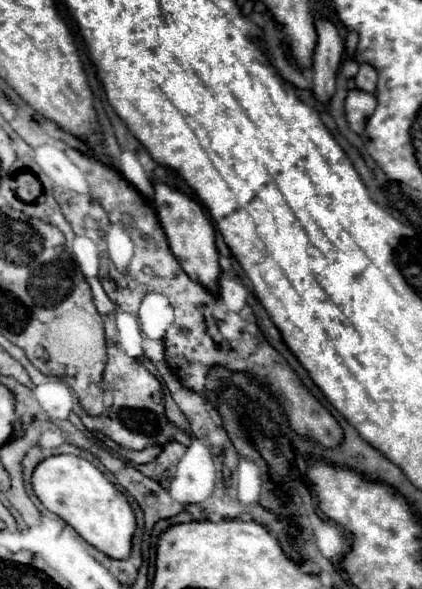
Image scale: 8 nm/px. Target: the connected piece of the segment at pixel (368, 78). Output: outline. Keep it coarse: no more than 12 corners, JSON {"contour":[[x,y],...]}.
{"contour":[[359,64],[357,88],[373,92],[377,70],[371,64]]}

